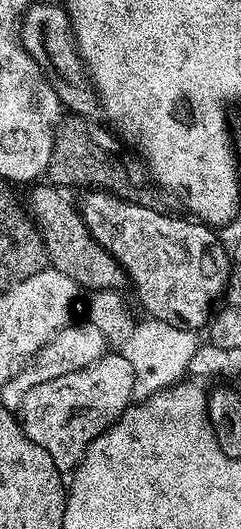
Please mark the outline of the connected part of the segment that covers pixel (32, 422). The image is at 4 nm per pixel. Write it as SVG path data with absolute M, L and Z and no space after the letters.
M107 353L99 361L79 369L75 373L67 373L63 377L55 377L55 381L45 381L35 385L27 397L23 397L23 405L19 412L21 430L39 449L43 449L51 457L51 461L62 473L69 473L76 468L91 445L102 433L121 418L121 414L134 402L132 386L135 376L131 364L120 353Z

